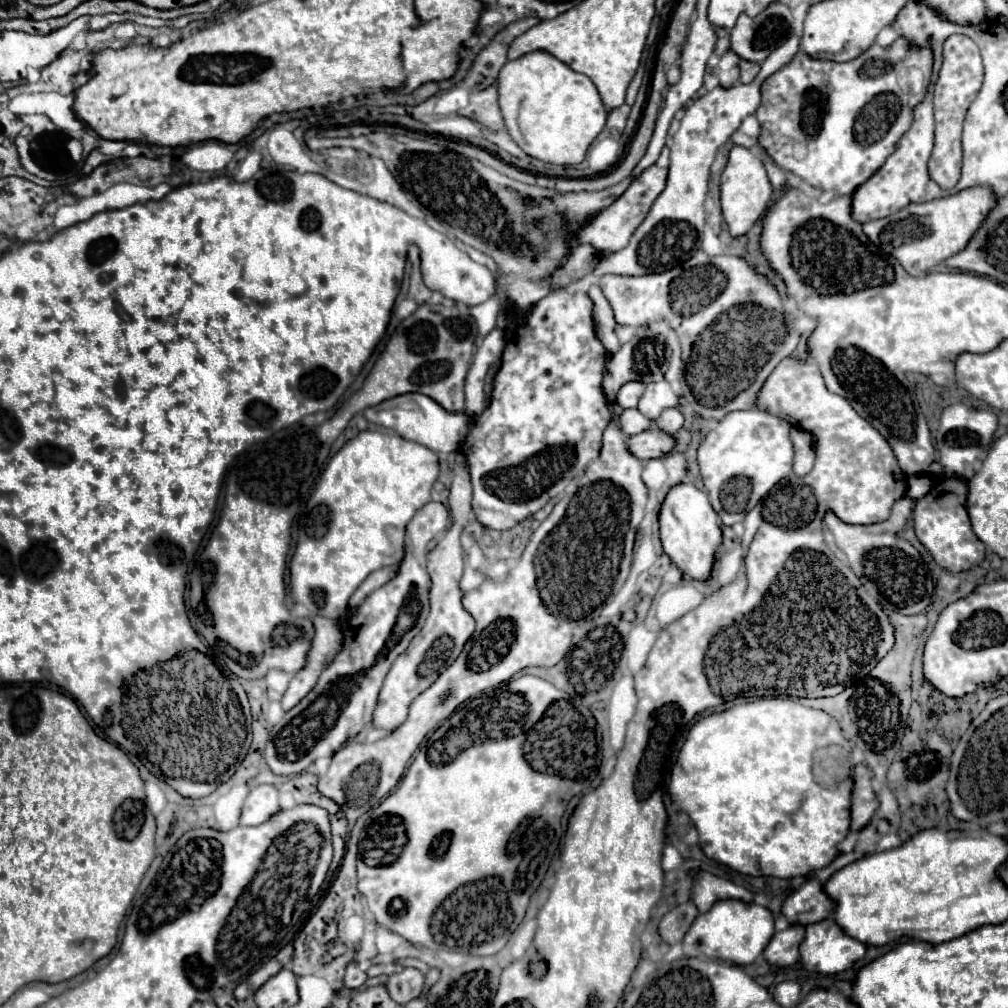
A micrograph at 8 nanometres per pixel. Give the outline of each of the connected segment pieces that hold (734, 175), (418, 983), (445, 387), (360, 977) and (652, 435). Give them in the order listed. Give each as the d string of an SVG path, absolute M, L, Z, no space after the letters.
M733 147L729 153L729 163L721 175L721 205L723 217L733 237L747 235L749 229L767 213L773 187L765 173L765 165L755 159L755 155L745 147Z
M403 969L401 973L395 973L387 979L387 991L393 1001L399 1005L409 1003L411 999L419 997L425 987L425 975L419 969Z
M421 305L411 317L401 321L367 377L367 391L387 391L387 397L373 397L373 405L417 391L429 395L447 411L463 411L463 385L473 357L475 335L477 323L469 313L459 311L457 307Z
M349 963L347 965L347 971L345 971L345 987L347 989L359 989L363 983L365 983L365 979L367 979L367 975L357 967L357 963Z
M657 427L629 437L629 451L639 459L659 459L671 453L675 445L677 445L677 439L671 433L665 433Z

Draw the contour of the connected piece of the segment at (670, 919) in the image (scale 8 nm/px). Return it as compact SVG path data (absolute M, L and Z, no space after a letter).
M693 901L677 905L659 923L661 939L665 943L669 943L669 945L675 945L675 943L683 941L683 935L689 931L689 925L693 925L693 921L697 919L697 915L699 915L699 911L693 905Z

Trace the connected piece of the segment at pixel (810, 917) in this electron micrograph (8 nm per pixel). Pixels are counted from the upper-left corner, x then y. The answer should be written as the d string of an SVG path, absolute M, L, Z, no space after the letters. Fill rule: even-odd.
M817 877L807 879L807 883L793 891L783 903L783 915L789 923L809 925L823 921L835 913L835 901L823 889L823 883Z

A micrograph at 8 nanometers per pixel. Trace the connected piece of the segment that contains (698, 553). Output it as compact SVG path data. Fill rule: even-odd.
M675 485L665 497L665 503L659 513L659 523L663 551L681 569L681 573L697 581L711 579L715 553L723 543L723 533L717 521L717 513L711 507L707 495L693 485Z

